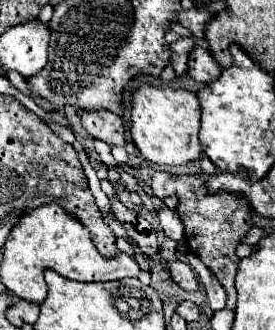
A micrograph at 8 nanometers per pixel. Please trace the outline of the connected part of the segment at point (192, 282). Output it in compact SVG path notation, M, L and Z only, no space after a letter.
M174 260L174 262L168 264L168 270L170 270L170 274L172 274L172 280L174 280L180 288L184 288L184 290L192 290L192 292L200 290L198 278L196 278L194 270L192 270L186 262Z

